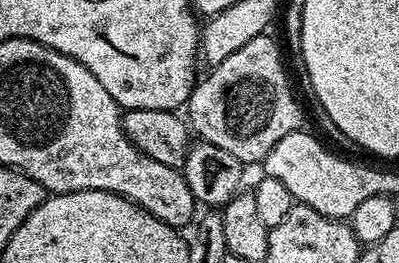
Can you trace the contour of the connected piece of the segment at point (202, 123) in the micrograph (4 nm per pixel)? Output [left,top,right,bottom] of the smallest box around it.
[186,34,300,165]

